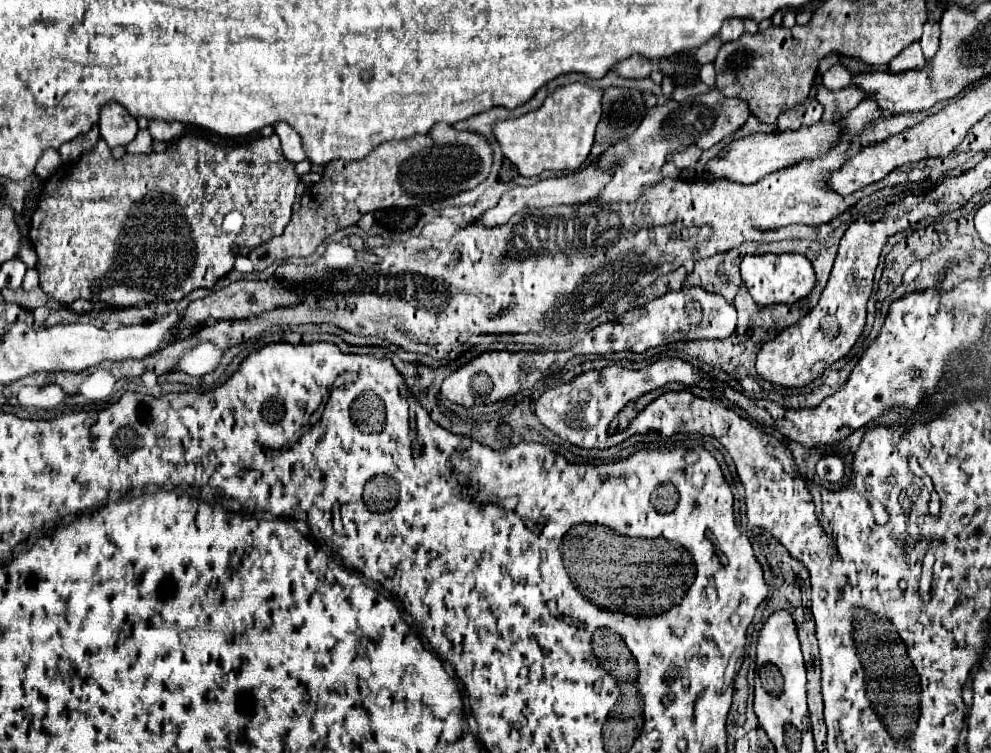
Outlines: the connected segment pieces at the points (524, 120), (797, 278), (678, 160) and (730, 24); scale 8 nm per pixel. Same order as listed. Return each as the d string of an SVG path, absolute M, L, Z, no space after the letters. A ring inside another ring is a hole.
M572 83L552 91L534 113L494 125L502 153L518 167L522 177L538 177L542 171L578 171L594 143L594 131L602 113L600 97L600 89L590 89L582 83Z
M786 253L786 255L752 255L744 257L740 263L740 273L742 281L752 295L752 299L762 305L774 305L774 303L796 303L798 299L804 299L810 295L816 283L816 275L812 269L812 263L798 253Z
M690 145L686 151L680 151L680 153L672 153L672 155L668 155L668 161L674 163L680 171L684 171L684 169L696 165L696 163L700 161L700 155L702 155L702 151L700 151L696 145Z
M728 19L722 29L720 29L720 39L722 43L728 43L728 41L736 41L740 35L744 33L744 25L740 19Z

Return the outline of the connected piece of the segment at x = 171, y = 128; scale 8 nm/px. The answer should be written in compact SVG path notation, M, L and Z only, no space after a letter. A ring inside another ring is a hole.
M150 121L148 131L150 131L152 139L156 139L156 141L164 141L164 143L170 143L170 141L174 141L176 137L182 135L184 125L178 123L178 121L174 121L174 123L166 123L166 121Z

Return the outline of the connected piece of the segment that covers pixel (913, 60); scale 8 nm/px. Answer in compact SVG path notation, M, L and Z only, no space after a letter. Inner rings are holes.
M914 41L910 43L900 55L896 55L888 67L892 73L902 73L902 71L910 71L910 69L922 69L926 65L926 57L922 55L920 43Z

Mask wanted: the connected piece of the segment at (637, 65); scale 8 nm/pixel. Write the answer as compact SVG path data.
M632 55L630 59L624 59L622 63L618 63L618 67L614 69L618 71L618 75L626 79L640 79L650 75L650 61L648 61L648 73L646 73L646 57L642 55Z

